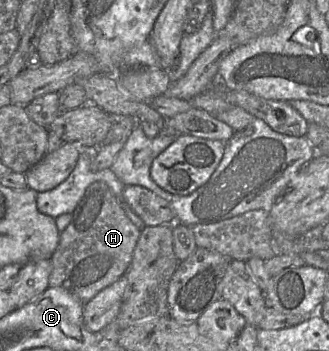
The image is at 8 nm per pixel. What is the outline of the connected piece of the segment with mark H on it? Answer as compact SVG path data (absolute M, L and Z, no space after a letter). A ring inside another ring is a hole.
M95 181L86 189L71 215L71 221L60 233L58 246L51 257L49 287L62 288L85 304L126 273L141 230L127 217L112 190L102 181Z

